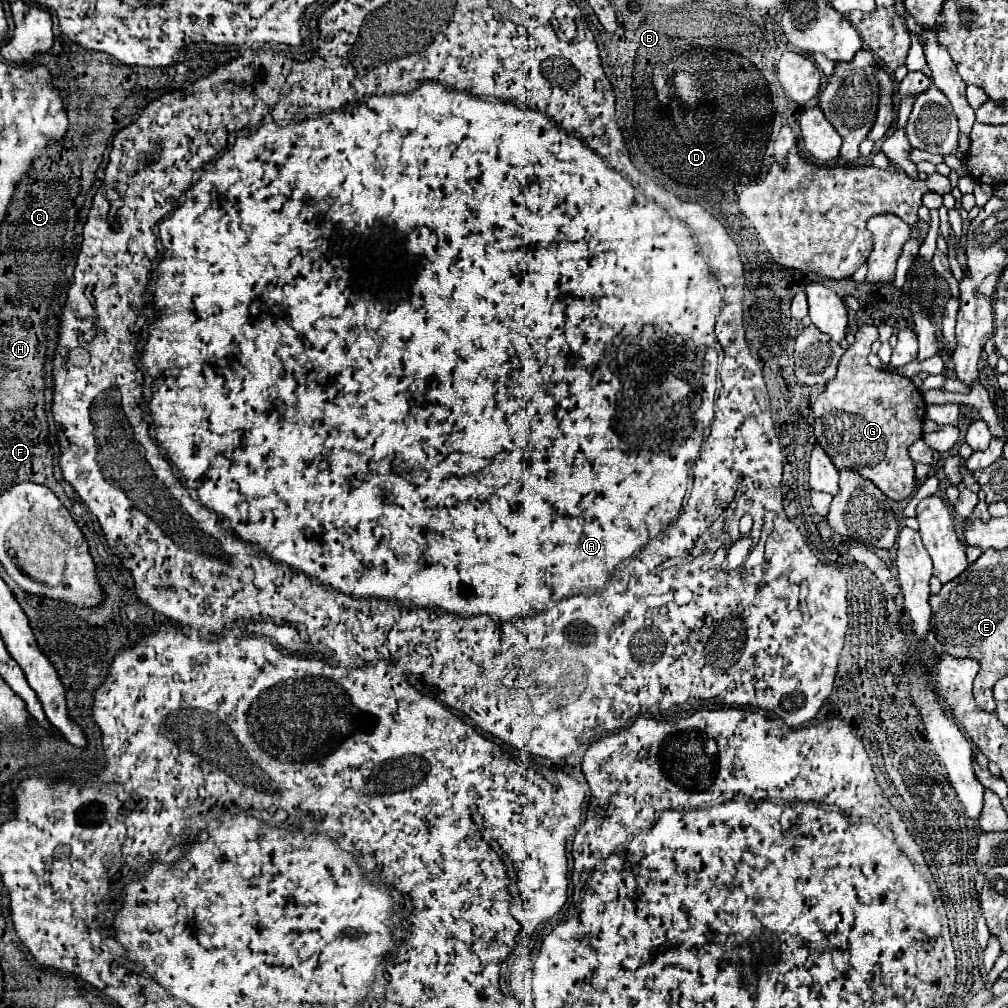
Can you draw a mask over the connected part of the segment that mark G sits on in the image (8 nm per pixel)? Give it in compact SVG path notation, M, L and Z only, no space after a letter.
M865 325L855 332L855 342L849 346L839 362L837 376L825 386L825 392L821 392L813 404L813 416L815 416L815 438L823 446L823 450L829 454L837 470L855 470L863 478L875 482L883 494L891 500L905 500L915 490L915 462L909 458L907 448L921 440L921 424L925 418L925 404L921 398L921 392L915 388L911 380L905 376L875 370L867 364L867 354L871 352L871 344L878 338L878 329L874 325Z

